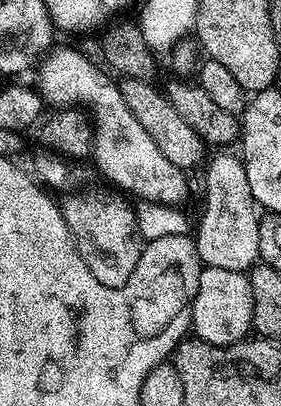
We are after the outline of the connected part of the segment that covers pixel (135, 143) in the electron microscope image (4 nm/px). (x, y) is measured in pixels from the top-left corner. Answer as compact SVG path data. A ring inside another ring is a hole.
M51 47L36 68L36 88L43 101L47 105L58 104L54 106L62 110L84 110L92 125L92 161L115 189L131 197L139 196L137 199L147 204L182 206L186 200L187 173L172 166L172 162L164 158L160 146L152 142L152 134L136 122L132 110L124 106L115 77L101 67L98 69L84 53L58 47Z

